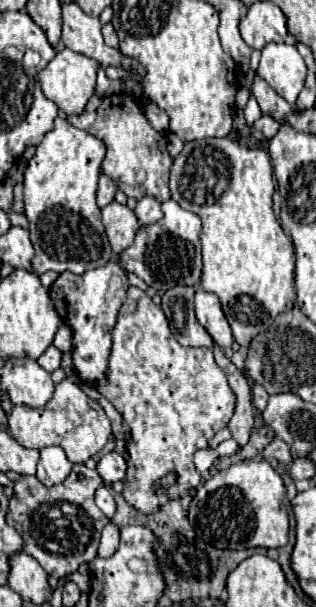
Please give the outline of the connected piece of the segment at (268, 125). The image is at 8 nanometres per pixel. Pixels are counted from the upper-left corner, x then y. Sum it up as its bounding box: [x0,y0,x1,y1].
[254,116,280,142]

